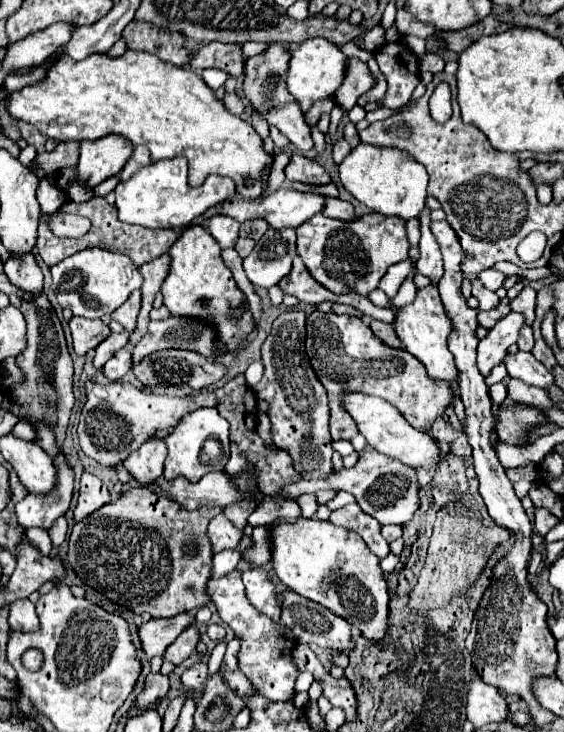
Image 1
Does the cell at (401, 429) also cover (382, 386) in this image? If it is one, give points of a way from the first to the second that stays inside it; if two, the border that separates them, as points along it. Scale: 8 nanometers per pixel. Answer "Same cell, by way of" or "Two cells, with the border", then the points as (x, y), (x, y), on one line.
Two cells, with the border (343, 392), (345, 390), (359, 391), (385, 399), (388, 403), (396, 406), (396, 409), (412, 427), (427, 432)

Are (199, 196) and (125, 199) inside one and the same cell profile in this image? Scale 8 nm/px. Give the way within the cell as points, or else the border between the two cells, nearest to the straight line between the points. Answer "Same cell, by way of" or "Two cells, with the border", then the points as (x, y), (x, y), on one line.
Same cell, by way of (163, 212)

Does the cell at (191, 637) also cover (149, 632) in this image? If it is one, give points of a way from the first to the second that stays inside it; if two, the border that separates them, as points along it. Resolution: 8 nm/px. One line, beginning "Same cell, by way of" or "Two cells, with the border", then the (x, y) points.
Two cells, with the border (163, 656), (166, 652), (166, 649), (172, 643), (174, 643), (174, 641), (187, 629), (188, 625)

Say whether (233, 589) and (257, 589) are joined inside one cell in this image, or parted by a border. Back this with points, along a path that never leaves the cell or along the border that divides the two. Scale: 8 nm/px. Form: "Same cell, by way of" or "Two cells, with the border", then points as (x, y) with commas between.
Two cells, with the border (242, 573), (241, 578), (250, 603), (253, 603), (254, 607), (258, 608), (258, 611), (268, 615), (273, 620), (280, 619)

